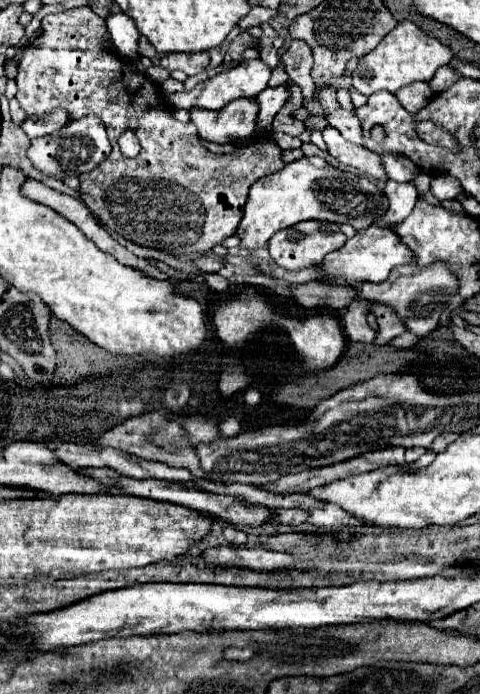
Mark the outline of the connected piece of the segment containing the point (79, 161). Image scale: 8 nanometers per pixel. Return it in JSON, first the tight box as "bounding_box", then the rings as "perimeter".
{"bounding_box":[27,115,111,179],"perimeter":[[[87,115],[83,119],[69,121],[67,125],[63,125],[59,131],[51,135],[33,139],[31,147],[27,149],[27,159],[43,175],[65,179],[65,177],[79,177],[83,173],[93,171],[109,153],[111,153],[111,145],[101,119],[95,115]]]}

